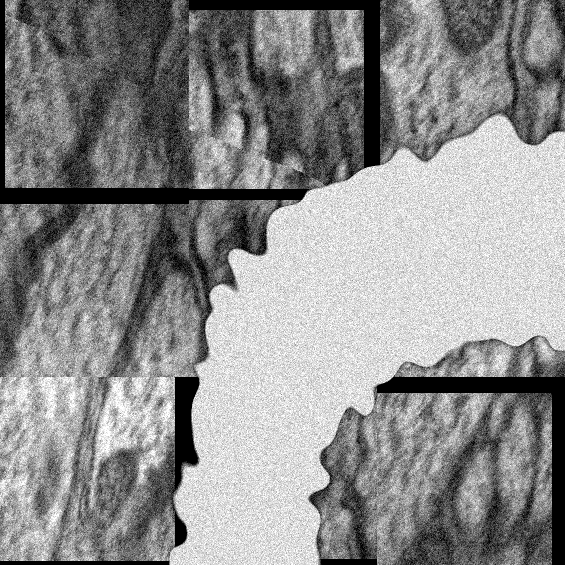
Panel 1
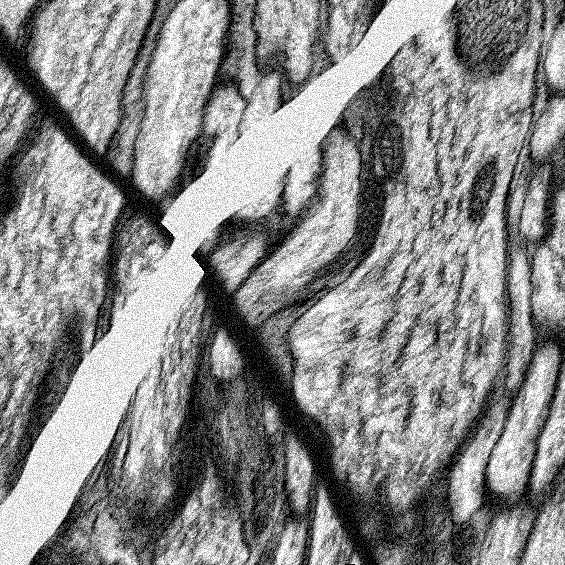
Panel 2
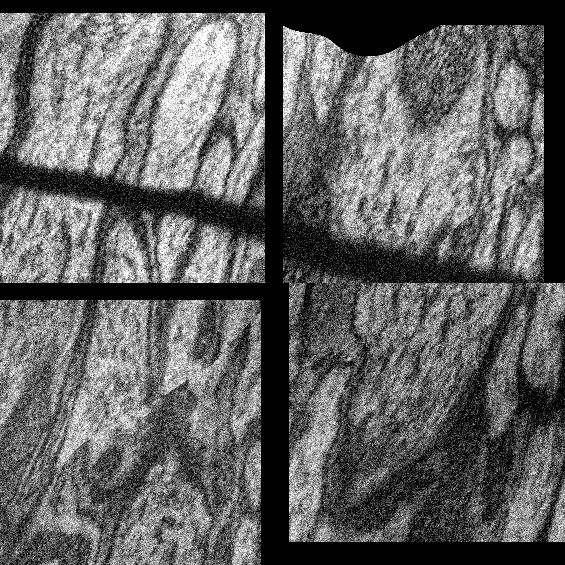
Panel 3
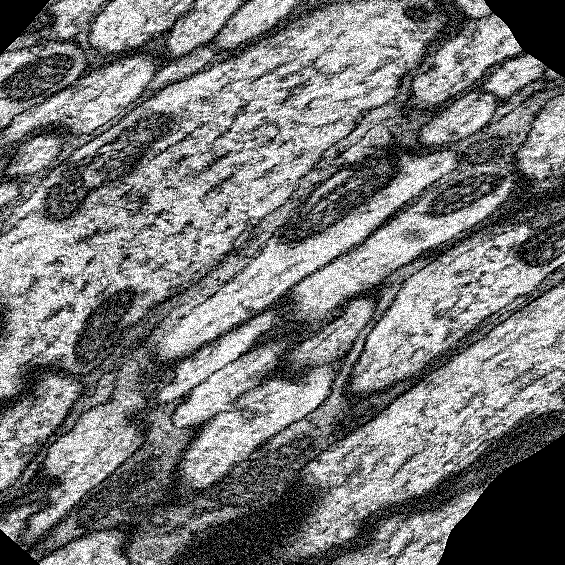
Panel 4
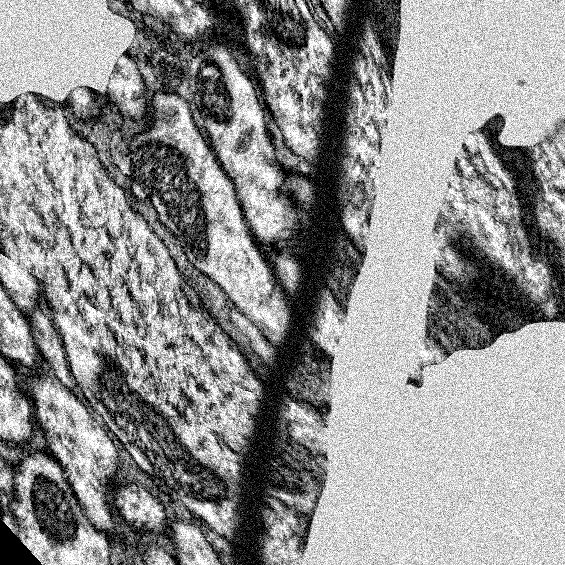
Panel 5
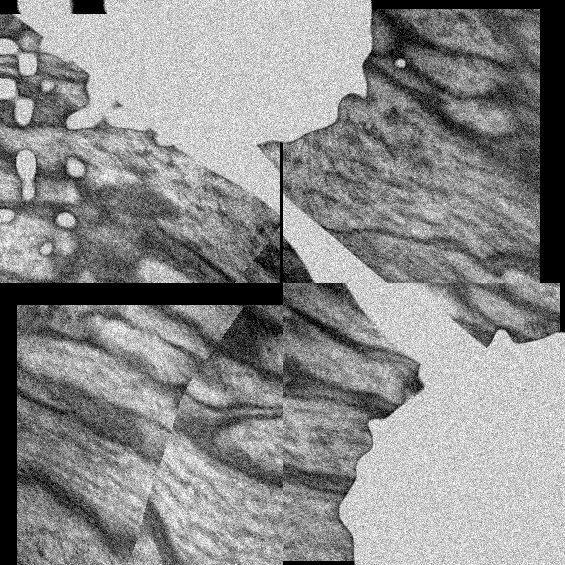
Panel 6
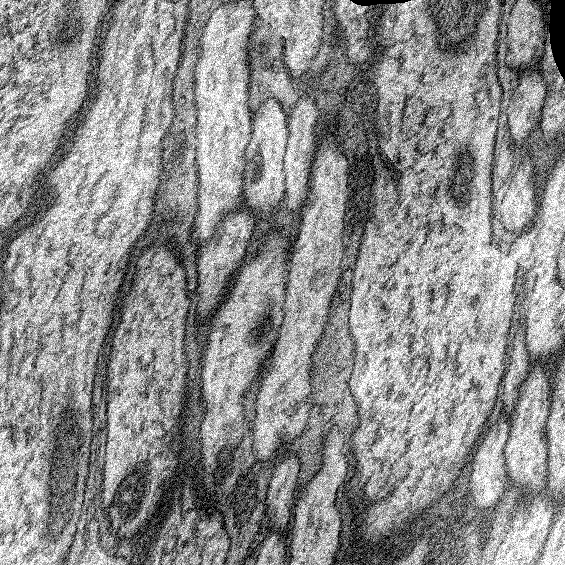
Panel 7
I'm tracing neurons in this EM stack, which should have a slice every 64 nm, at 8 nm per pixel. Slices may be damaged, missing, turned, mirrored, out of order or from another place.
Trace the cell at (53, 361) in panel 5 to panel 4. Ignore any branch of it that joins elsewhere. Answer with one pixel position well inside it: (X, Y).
(179, 68)

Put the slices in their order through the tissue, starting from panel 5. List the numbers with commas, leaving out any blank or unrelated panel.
5, 4, 1, 6, 7, 3, 2

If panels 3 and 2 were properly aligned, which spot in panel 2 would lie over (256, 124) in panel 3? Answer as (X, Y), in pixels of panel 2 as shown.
(266, 81)

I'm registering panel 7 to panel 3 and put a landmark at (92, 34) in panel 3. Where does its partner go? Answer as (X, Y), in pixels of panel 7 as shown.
(143, 23)

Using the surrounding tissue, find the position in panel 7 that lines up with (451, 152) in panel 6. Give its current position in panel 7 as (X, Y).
(448, 455)

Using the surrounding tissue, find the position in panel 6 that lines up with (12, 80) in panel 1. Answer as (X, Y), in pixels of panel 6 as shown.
(21, 563)

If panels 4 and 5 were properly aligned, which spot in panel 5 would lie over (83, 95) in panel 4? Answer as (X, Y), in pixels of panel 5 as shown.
(79, 461)

